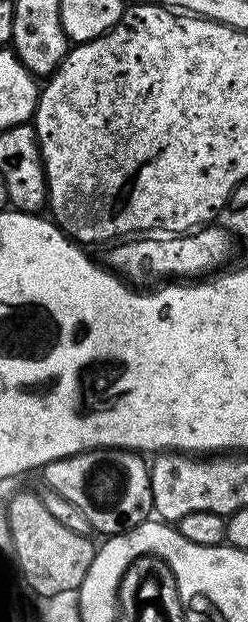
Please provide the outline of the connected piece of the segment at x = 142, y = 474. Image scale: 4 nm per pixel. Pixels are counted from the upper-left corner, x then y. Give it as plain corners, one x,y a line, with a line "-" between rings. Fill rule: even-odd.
86,449
71,457
62,457
58,461
48,463
44,467
49,492
59,493
84,519
88,519
91,530
96,534
113,535
124,533
136,527
140,522
151,516
154,504
152,503
152,487
150,486
150,470
147,462
142,462
137,452
129,449

